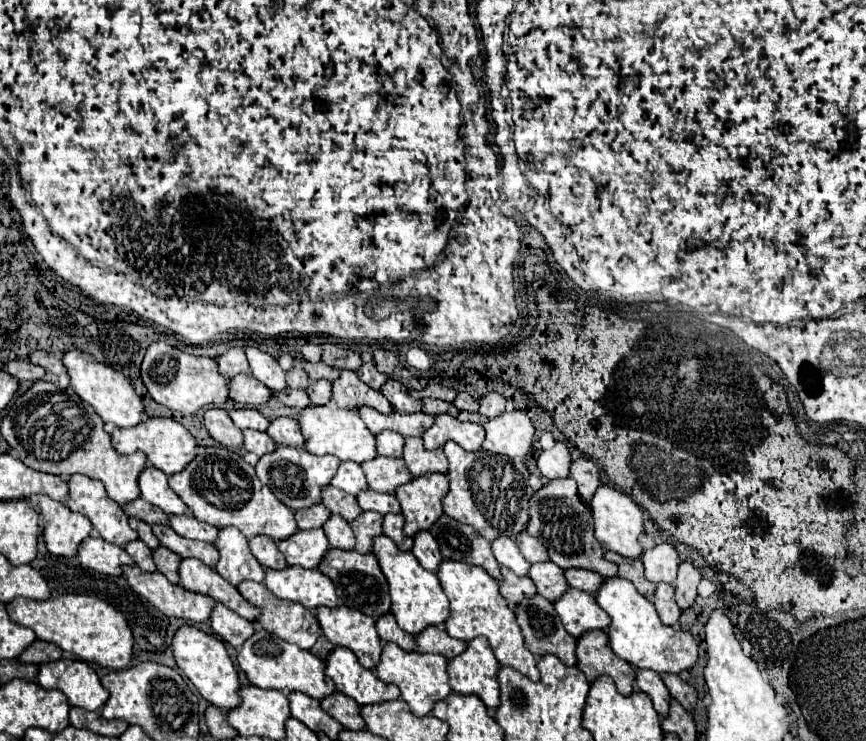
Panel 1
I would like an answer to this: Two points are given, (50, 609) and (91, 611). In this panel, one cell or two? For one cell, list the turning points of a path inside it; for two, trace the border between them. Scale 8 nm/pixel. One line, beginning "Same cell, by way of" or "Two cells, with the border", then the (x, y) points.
Same cell, by way of (62, 630), (79, 619)

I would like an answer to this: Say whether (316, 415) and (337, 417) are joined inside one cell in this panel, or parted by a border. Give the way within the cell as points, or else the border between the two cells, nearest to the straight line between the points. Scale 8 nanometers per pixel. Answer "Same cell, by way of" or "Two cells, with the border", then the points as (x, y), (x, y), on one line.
Same cell, by way of (326, 417)

